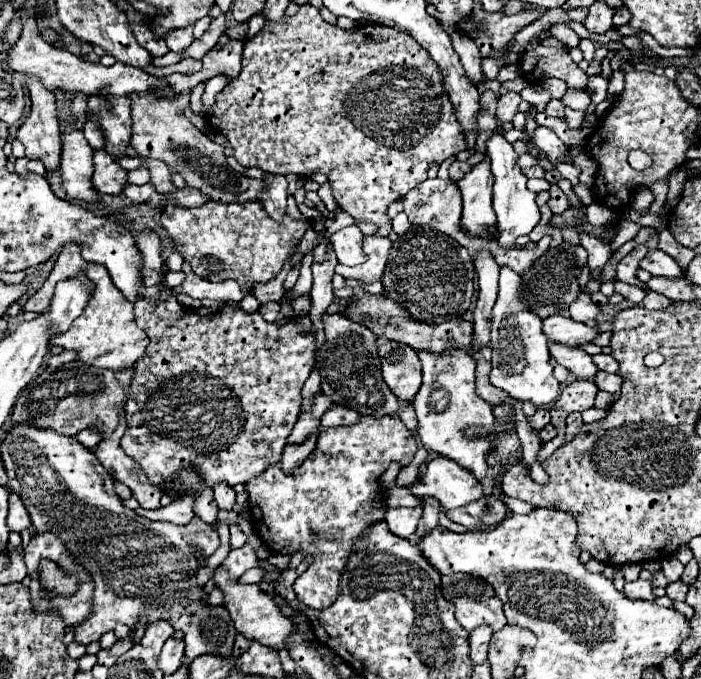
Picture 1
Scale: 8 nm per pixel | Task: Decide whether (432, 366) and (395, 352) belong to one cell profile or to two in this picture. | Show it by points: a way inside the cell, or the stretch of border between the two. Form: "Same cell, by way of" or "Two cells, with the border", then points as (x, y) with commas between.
Two cells, with the border (411, 402), (414, 400), (414, 397), (418, 394), (419, 388), (422, 384), (422, 364), (419, 355), (417, 354), (417, 351)

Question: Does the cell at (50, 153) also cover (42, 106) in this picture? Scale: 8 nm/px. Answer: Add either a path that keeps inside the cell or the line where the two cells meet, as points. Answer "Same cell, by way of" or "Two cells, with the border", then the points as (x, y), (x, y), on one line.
Same cell, by way of (54, 141)

